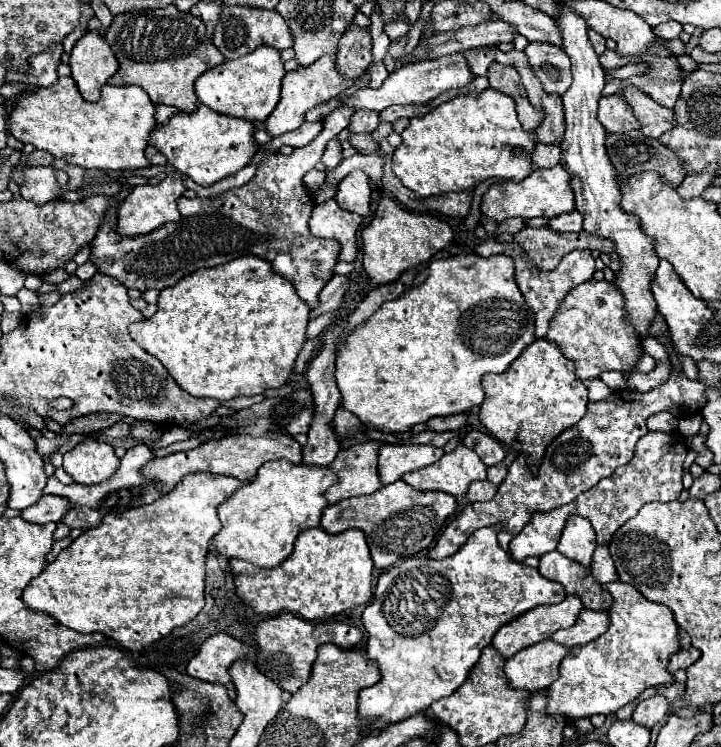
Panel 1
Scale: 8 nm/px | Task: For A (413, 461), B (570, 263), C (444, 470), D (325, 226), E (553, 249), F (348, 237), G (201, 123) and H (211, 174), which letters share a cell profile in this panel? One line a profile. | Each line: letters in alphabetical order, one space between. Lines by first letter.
A
B
C
D F
E
G H

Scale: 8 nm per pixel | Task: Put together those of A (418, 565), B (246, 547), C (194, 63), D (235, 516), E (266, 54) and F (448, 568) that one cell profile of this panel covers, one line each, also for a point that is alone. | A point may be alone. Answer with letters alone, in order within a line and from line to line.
A F
B D
C
E

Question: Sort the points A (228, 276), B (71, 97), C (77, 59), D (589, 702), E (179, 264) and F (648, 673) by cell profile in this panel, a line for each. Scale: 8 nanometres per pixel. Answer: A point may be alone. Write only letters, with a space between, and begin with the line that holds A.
A
B
C
D F
E

